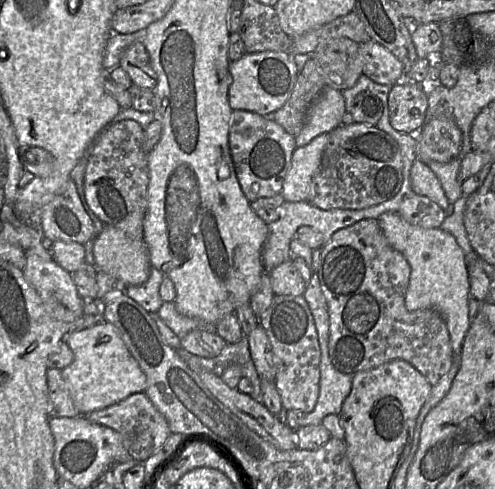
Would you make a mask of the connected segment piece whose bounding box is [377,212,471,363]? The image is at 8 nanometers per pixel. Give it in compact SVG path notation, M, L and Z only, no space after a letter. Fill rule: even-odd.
M397 212L383 213L377 218L377 221L389 244L405 257L411 268L409 284L405 294L406 309L408 311L420 309L434 309L438 311L445 320L449 331L453 363L458 357L462 359L463 341L471 322L467 256L465 256L455 238L441 228L427 229L412 225L405 221Z

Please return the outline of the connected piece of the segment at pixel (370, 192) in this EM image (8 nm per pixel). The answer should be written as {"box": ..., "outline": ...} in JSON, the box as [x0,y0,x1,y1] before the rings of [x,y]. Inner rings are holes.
{"box":[307,123,403,210],"outline":[[[362,123],[339,127],[329,133],[307,201],[323,210],[360,210],[386,202],[403,182],[403,158],[398,143],[386,132]]]}

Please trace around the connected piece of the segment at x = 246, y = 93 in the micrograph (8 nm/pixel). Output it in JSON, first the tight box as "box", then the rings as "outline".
{"box":[228,51,298,116],"outline":[[[263,51],[246,53],[241,59],[230,62],[232,84],[228,90],[231,109],[267,116],[281,109],[296,84],[298,72],[293,56],[283,52]]]}

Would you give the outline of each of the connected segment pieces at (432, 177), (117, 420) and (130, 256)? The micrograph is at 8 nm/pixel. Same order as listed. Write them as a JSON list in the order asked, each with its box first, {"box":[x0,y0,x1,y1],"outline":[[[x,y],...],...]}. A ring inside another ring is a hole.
[{"box":[410,158,450,211],"outline":[[[418,158],[410,170],[410,181],[413,194],[426,196],[436,202],[444,211],[450,206],[440,181],[433,171]]]},{"box":[85,392,171,463],"outline":[[[145,392],[133,394],[114,405],[93,411],[85,416],[94,423],[120,433],[125,440],[130,456],[139,463],[145,462],[158,451],[171,434],[167,420]]]},{"box":[94,224,152,286],"outline":[[[105,224],[101,233],[94,237],[94,261],[98,271],[109,273],[127,286],[144,284],[152,269],[144,239],[129,238],[119,229]]]}]

